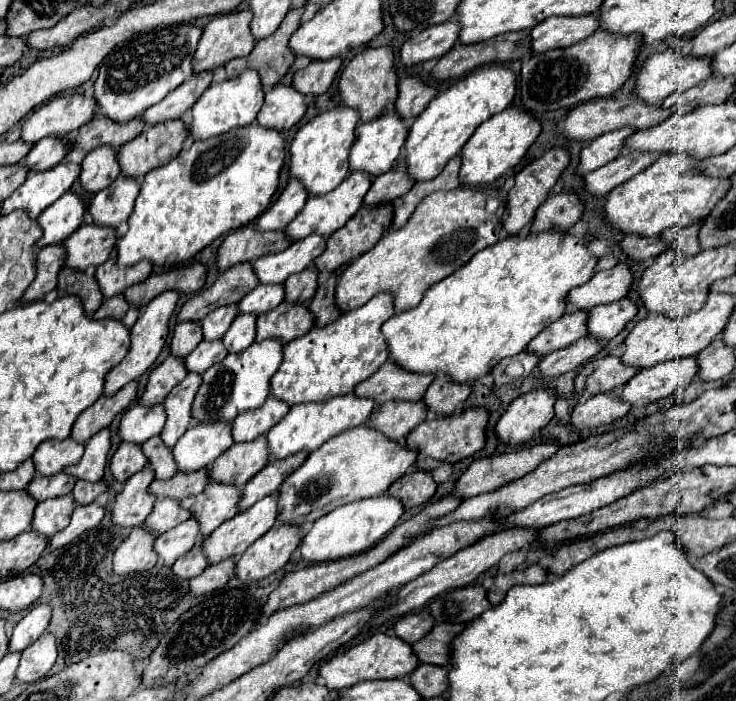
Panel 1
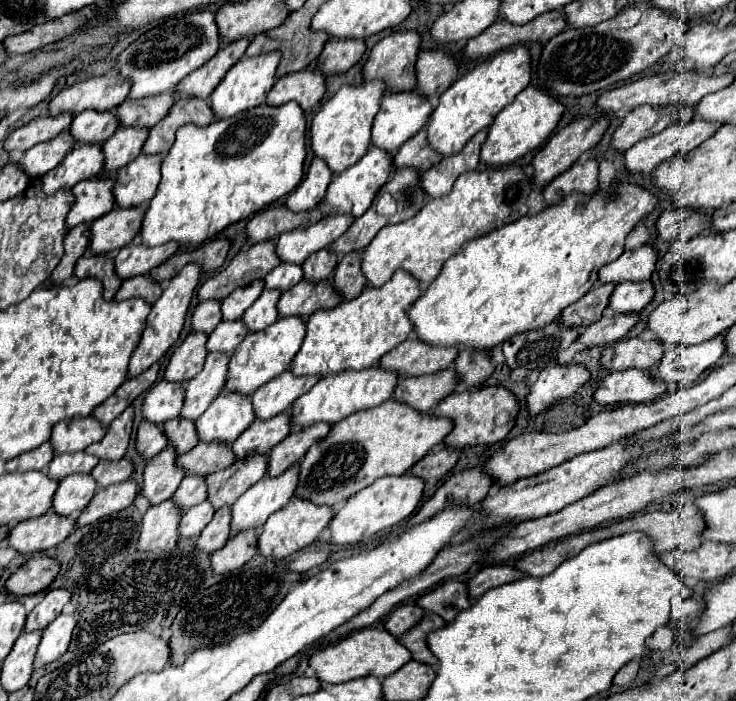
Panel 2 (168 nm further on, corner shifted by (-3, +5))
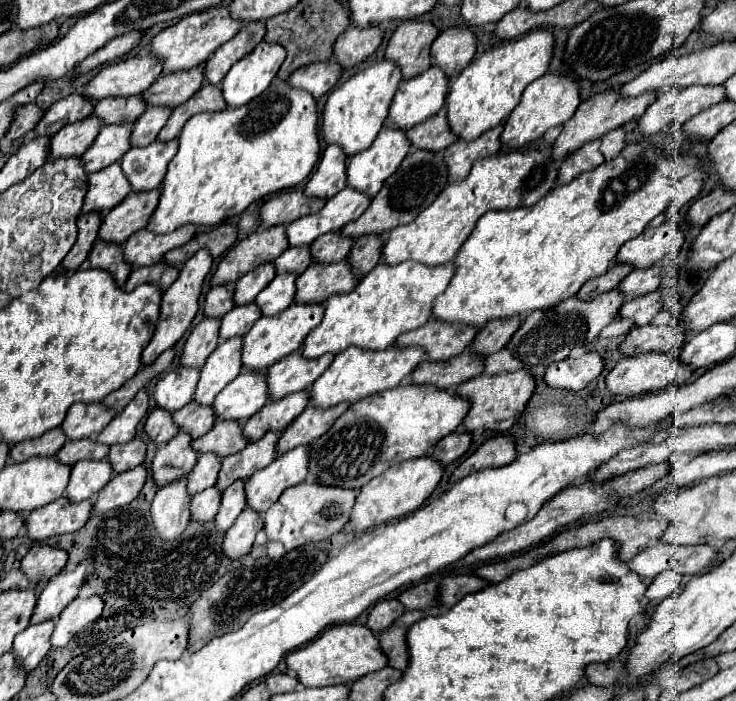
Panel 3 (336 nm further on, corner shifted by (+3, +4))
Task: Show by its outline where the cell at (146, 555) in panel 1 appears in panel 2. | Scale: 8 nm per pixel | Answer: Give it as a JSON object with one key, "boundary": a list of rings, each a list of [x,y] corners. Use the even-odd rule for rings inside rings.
{"boundary":[[[171,500],[151,506],[141,520],[141,534],[137,540],[137,548],[141,552],[153,550],[173,550],[177,544],[177,524],[181,520],[179,510],[173,506]]]}

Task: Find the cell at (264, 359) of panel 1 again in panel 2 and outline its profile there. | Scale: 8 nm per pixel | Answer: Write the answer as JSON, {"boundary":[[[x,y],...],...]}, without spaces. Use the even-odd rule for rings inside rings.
{"boundary":[[[297,316],[279,318],[269,328],[245,336],[239,348],[235,348],[235,352],[231,352],[229,356],[227,382],[223,386],[223,392],[225,394],[237,392],[243,396],[255,394],[255,390],[259,390],[263,384],[267,384],[269,380],[273,380],[275,376],[283,374],[289,368],[295,352],[299,352],[299,344],[303,342],[303,336],[305,336],[305,324]]]}

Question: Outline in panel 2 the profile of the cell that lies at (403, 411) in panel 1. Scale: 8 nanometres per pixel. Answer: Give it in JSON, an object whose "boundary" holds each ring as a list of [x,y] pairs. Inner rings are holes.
{"boundary":[[[447,368],[437,374],[399,380],[393,398],[395,402],[403,402],[421,414],[429,414],[435,404],[439,404],[455,390],[455,386],[457,386],[455,372],[453,368]]]}

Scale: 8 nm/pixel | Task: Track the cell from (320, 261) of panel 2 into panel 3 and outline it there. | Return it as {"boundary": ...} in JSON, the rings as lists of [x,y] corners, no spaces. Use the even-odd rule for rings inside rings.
{"boundary":[[[337,231],[337,233],[327,233],[325,237],[317,237],[317,241],[313,241],[311,245],[311,255],[313,261],[333,263],[347,259],[351,247],[353,247],[353,239],[341,237],[341,231]]]}

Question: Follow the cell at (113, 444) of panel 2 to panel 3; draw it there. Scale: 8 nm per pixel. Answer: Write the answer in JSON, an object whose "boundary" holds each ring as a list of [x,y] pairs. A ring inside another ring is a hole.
{"boundary":[[[141,389],[135,395],[135,399],[119,415],[115,415],[113,421],[99,433],[97,441],[107,443],[107,445],[131,441],[135,437],[137,425],[145,417],[147,409],[149,409],[149,393],[147,393],[147,389]]]}

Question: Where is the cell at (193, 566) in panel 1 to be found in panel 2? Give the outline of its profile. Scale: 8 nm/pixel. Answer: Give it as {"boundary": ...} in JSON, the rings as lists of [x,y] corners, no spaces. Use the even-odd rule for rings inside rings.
{"boundary":[[[221,508],[215,512],[213,520],[205,526],[201,536],[195,540],[195,550],[205,554],[215,554],[229,538],[229,522],[231,522],[231,508]]]}

